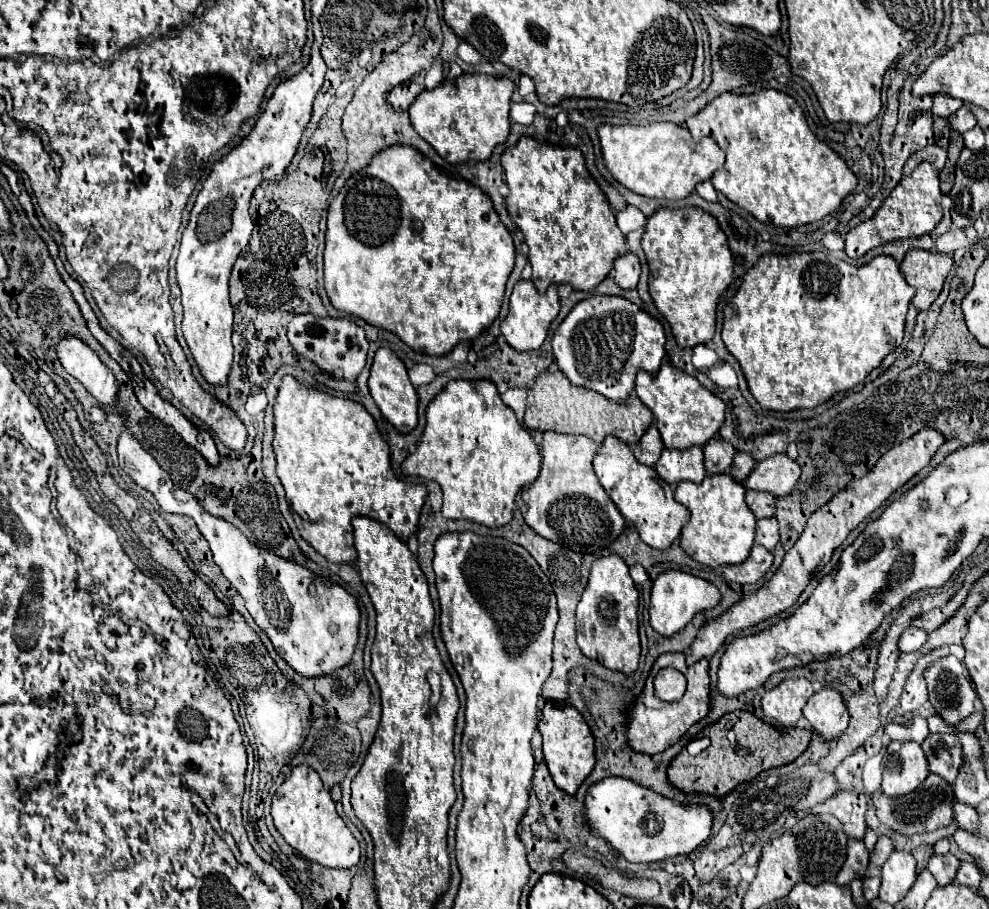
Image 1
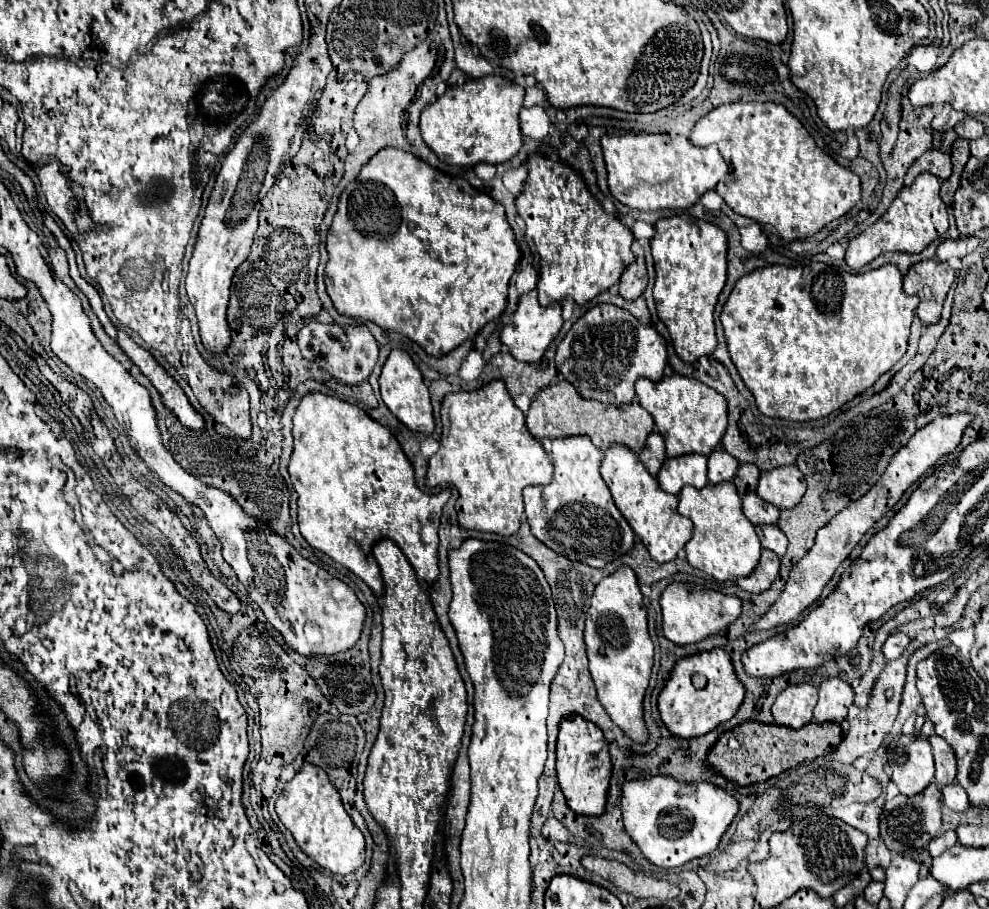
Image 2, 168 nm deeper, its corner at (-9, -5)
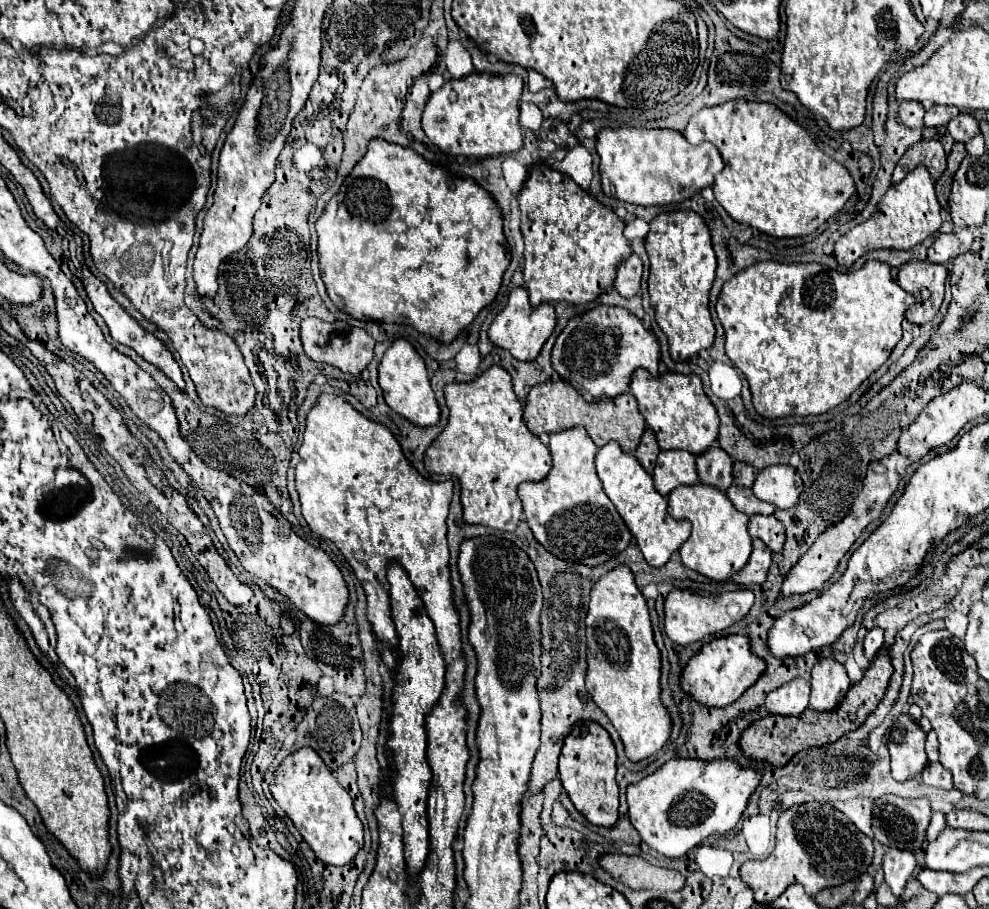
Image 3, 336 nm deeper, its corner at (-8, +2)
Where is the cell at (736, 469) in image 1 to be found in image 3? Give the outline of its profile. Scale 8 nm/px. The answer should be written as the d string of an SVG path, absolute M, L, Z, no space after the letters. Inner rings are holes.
M736 461L734 463L734 483L738 487L750 487L756 479L756 469L748 463L742 463L742 461Z

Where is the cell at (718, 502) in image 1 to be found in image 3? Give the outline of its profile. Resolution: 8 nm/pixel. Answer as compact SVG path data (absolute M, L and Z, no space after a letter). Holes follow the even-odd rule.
M694 483L686 487L676 487L668 495L668 513L674 519L690 519L692 533L688 541L680 547L682 563L714 581L724 581L736 571L740 571L752 553L752 537L748 533L748 515L740 513L732 501L726 497L724 491Z

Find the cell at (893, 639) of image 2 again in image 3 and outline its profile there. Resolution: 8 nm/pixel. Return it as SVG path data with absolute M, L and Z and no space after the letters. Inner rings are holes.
M874 627L864 639L864 653L868 659L874 659L882 647L884 647L884 631L880 627Z

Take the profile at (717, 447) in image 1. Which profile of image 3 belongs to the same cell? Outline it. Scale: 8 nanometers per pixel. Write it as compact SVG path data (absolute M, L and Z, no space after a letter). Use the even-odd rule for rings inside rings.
M712 445L706 453L700 453L696 465L702 483L718 487L722 491L732 485L732 457L718 445Z

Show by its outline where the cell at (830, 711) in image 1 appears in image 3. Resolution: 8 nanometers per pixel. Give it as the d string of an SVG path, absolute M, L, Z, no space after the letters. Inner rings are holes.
M822 657L812 669L812 695L810 707L816 711L828 711L844 699L850 689L850 679L842 663Z

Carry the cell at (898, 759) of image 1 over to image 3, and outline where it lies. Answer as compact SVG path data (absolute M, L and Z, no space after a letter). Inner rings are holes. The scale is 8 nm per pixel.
M900 715L886 733L886 745L892 757L892 777L896 781L906 781L920 775L928 757L924 751L926 733L908 715Z

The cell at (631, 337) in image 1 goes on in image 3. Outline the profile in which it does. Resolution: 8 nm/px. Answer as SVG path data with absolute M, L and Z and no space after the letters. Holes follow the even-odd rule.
M598 303L594 309L570 319L552 349L552 367L588 401L612 399L628 393L636 367L642 367L652 377L658 377L658 363L660 345L656 335L630 311L604 303Z

